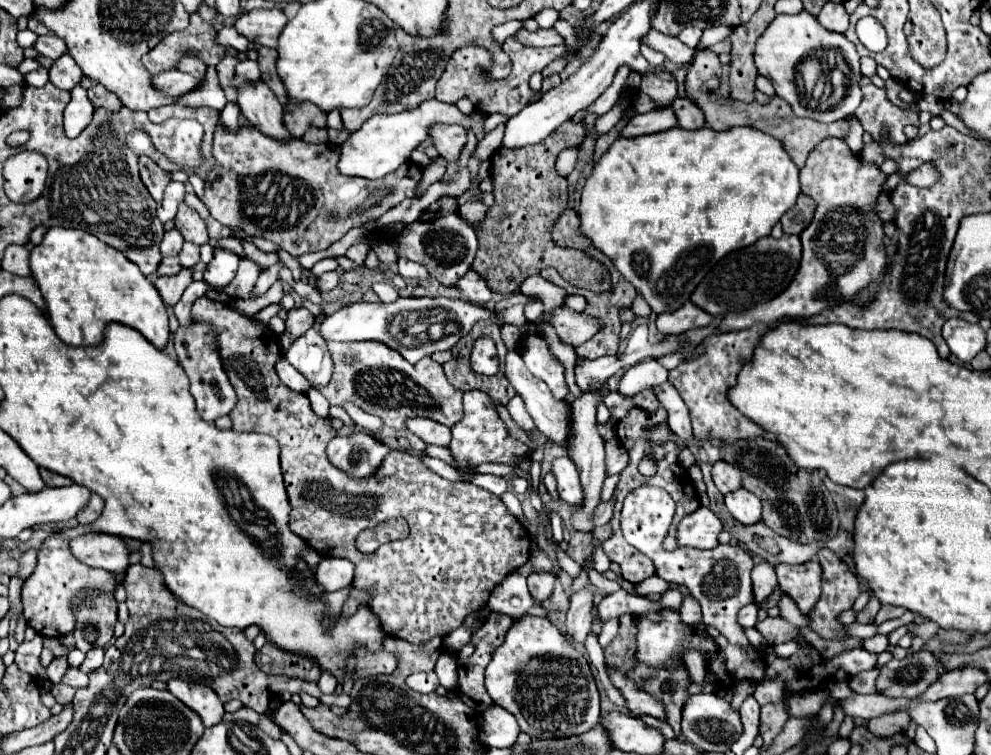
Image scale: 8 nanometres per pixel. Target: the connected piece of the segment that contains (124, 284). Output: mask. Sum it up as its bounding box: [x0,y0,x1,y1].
[29,227,169,349]

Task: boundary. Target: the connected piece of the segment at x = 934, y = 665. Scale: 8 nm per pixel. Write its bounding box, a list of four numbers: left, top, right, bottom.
[877,651,947,699]

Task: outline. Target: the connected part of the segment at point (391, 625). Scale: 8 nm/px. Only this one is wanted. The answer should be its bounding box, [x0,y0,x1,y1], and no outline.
[191,297,529,643]

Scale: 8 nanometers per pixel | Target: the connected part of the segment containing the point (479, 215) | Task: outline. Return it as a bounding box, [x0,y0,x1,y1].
[459,199,487,227]

